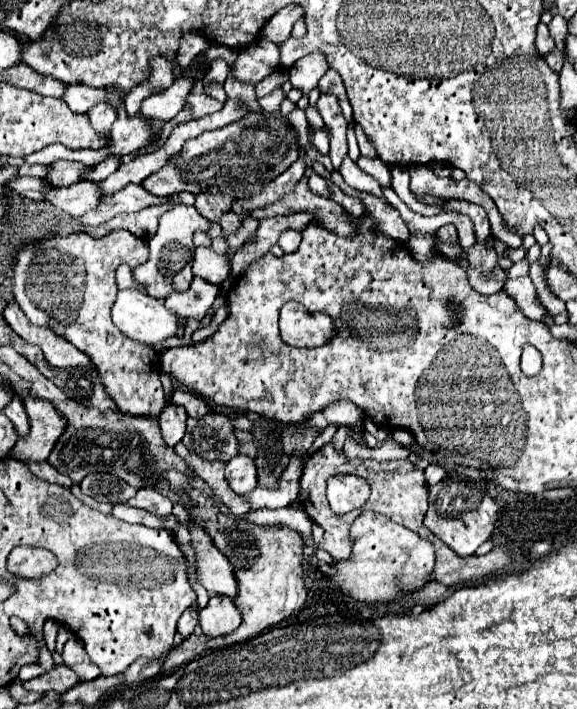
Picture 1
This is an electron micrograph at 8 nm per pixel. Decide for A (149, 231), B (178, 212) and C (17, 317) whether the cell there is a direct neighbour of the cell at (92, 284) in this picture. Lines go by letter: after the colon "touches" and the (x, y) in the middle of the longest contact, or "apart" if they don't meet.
A: touches (114, 230)
B: touches (147, 257)
C: touches (54, 331)

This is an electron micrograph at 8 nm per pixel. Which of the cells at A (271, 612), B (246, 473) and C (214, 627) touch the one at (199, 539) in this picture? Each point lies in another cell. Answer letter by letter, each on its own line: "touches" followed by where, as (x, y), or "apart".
A: touches (223, 554)
B: apart
C: touches (224, 595)

